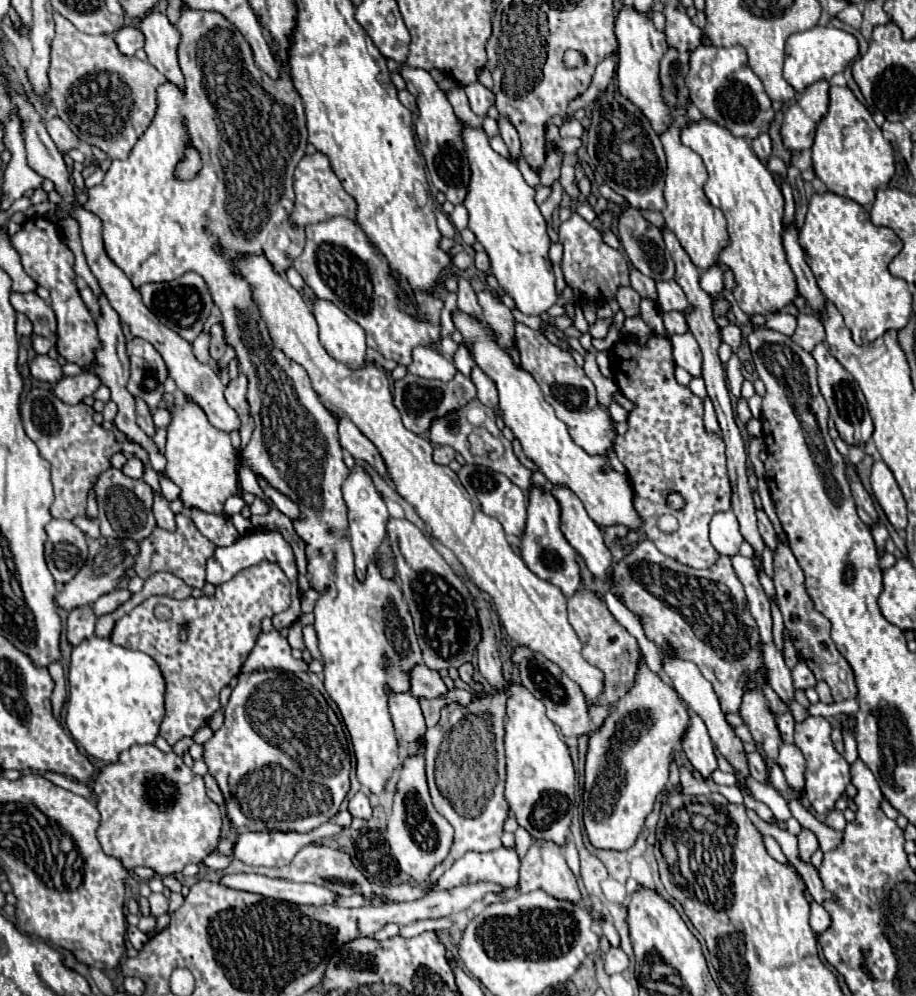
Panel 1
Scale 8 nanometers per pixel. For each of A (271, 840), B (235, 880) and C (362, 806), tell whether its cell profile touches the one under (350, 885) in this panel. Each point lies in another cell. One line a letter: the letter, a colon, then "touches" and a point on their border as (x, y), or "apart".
A: touches (275, 866)
B: touches (288, 879)
C: apart

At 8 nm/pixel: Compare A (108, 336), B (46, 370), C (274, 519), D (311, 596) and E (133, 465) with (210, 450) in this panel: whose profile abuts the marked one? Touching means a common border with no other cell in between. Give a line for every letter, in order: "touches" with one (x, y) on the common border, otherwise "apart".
A: touches (165, 462)
B: apart
C: apart
D: apart
E: apart

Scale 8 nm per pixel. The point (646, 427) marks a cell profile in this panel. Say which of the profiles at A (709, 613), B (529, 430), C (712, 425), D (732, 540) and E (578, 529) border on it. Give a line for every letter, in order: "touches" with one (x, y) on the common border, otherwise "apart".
A: touches (676, 559)
B: touches (633, 505)
C: touches (702, 421)
D: touches (708, 530)
E: apart

